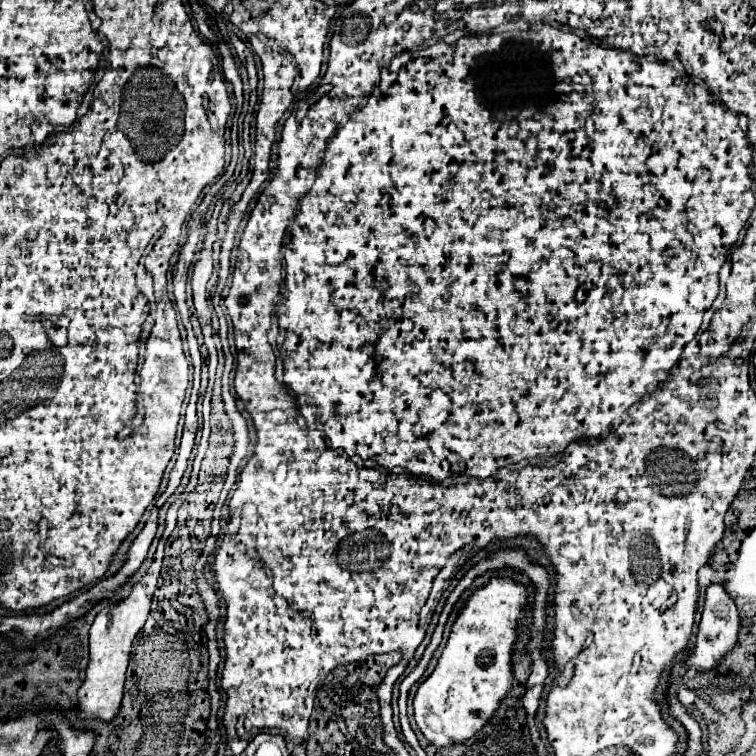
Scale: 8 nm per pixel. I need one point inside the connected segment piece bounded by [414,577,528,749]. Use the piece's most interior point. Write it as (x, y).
(474, 673)

